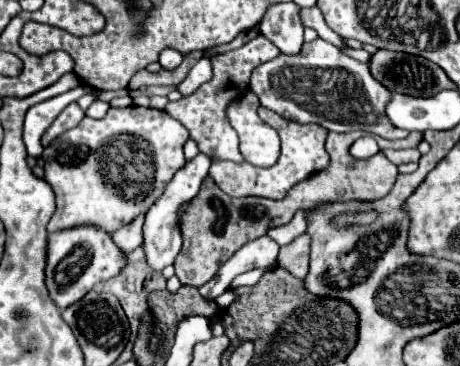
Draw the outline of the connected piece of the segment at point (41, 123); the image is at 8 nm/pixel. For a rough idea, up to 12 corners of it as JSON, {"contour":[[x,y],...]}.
{"contour":[[84,84],[34,104],[26,112],[24,144],[42,154],[40,136],[74,100],[90,92]]}

